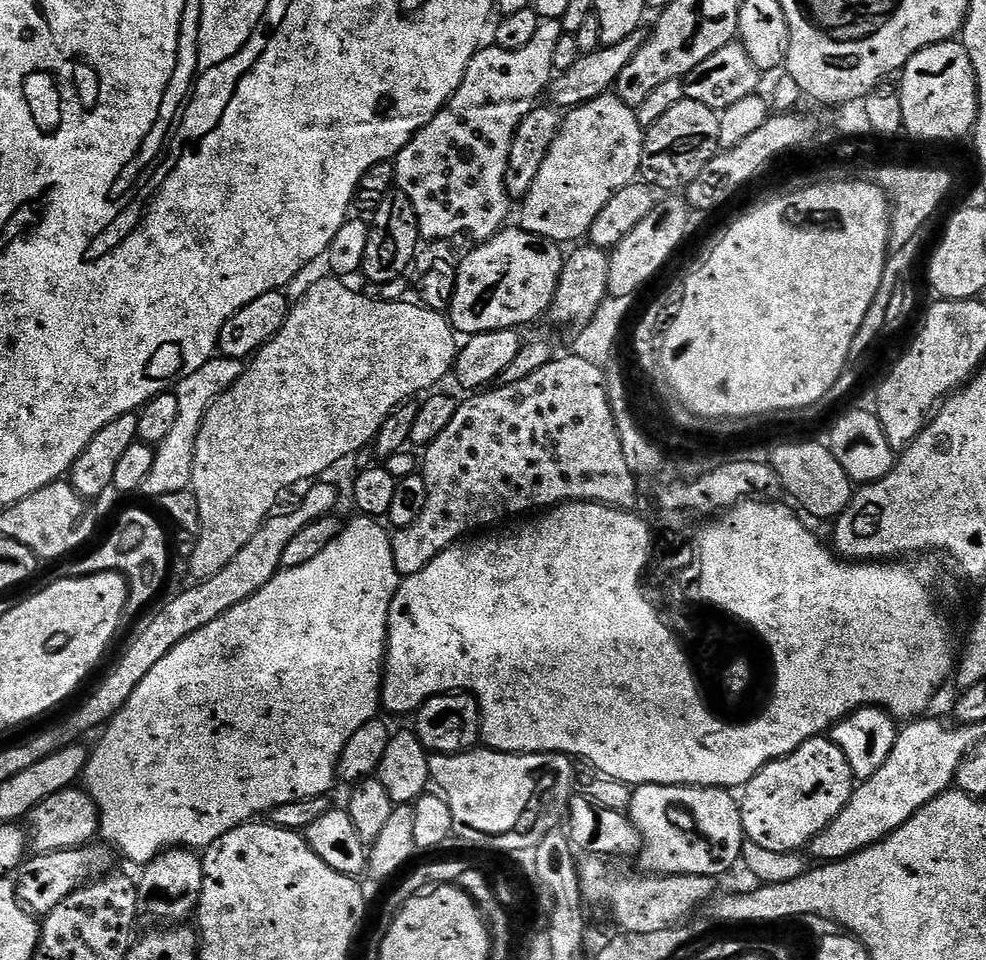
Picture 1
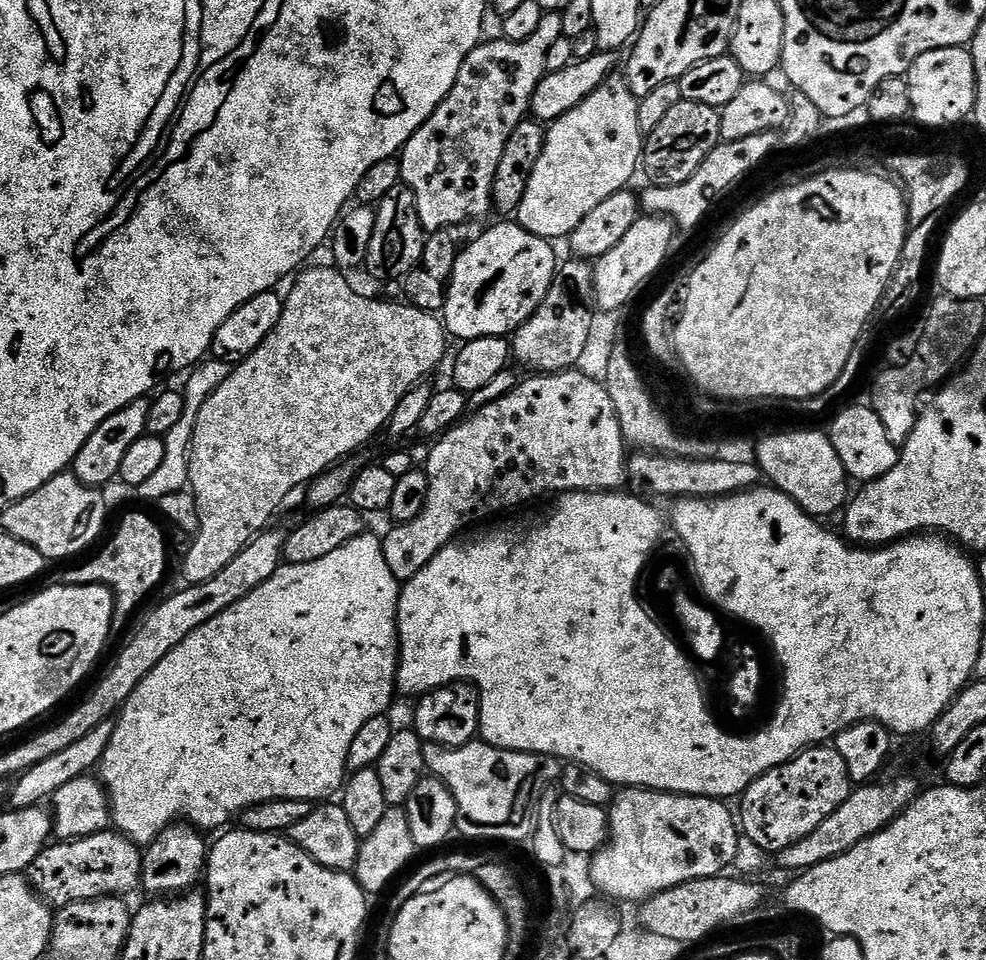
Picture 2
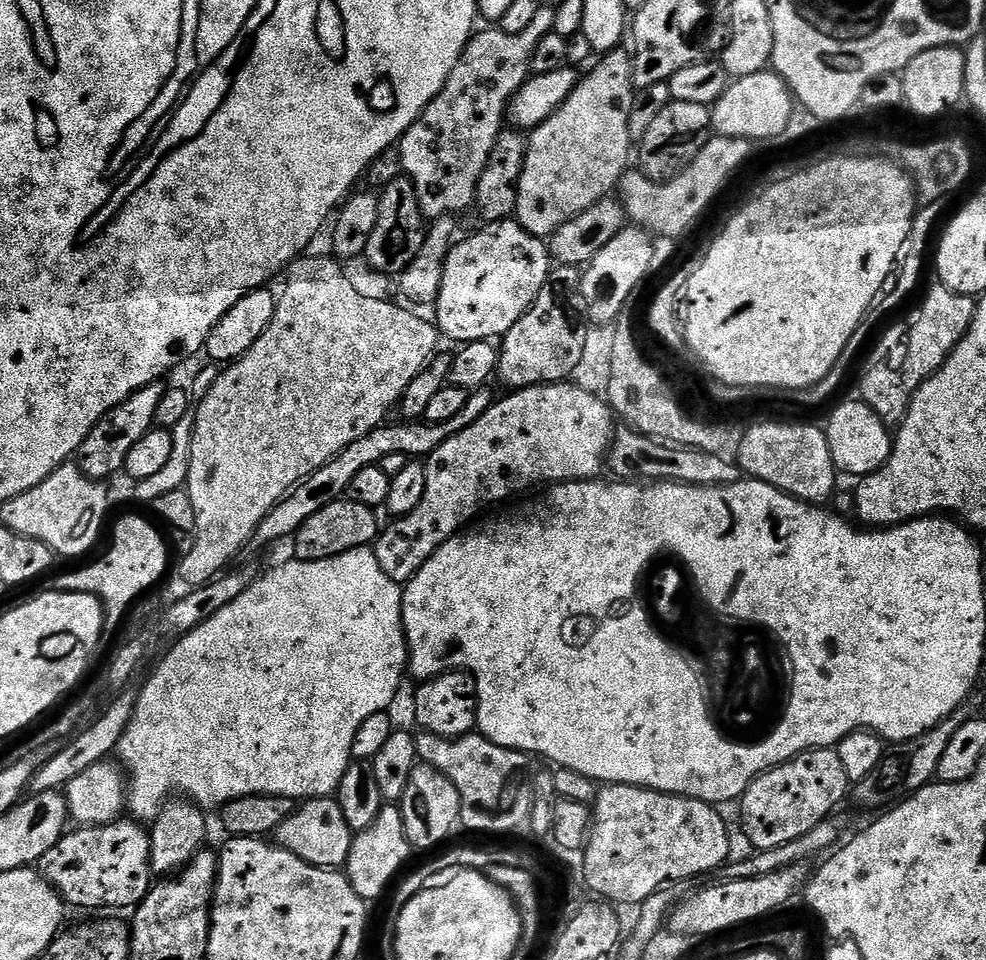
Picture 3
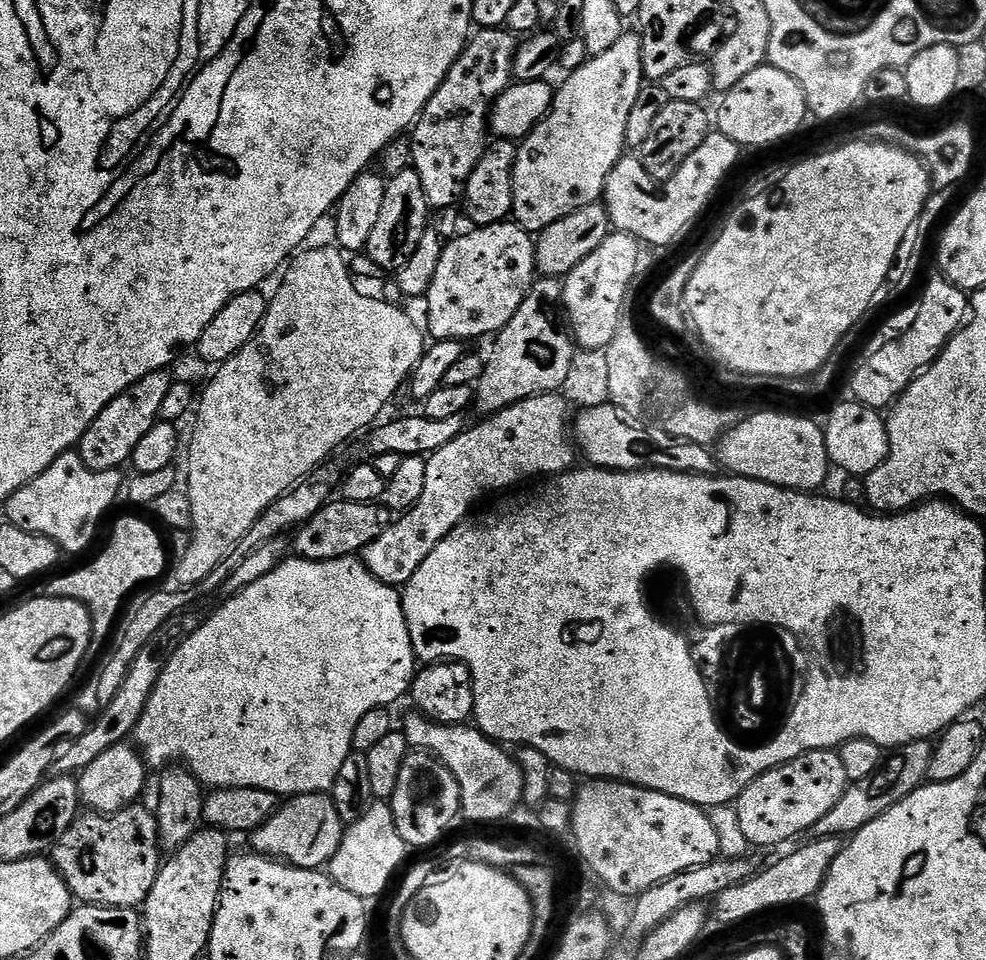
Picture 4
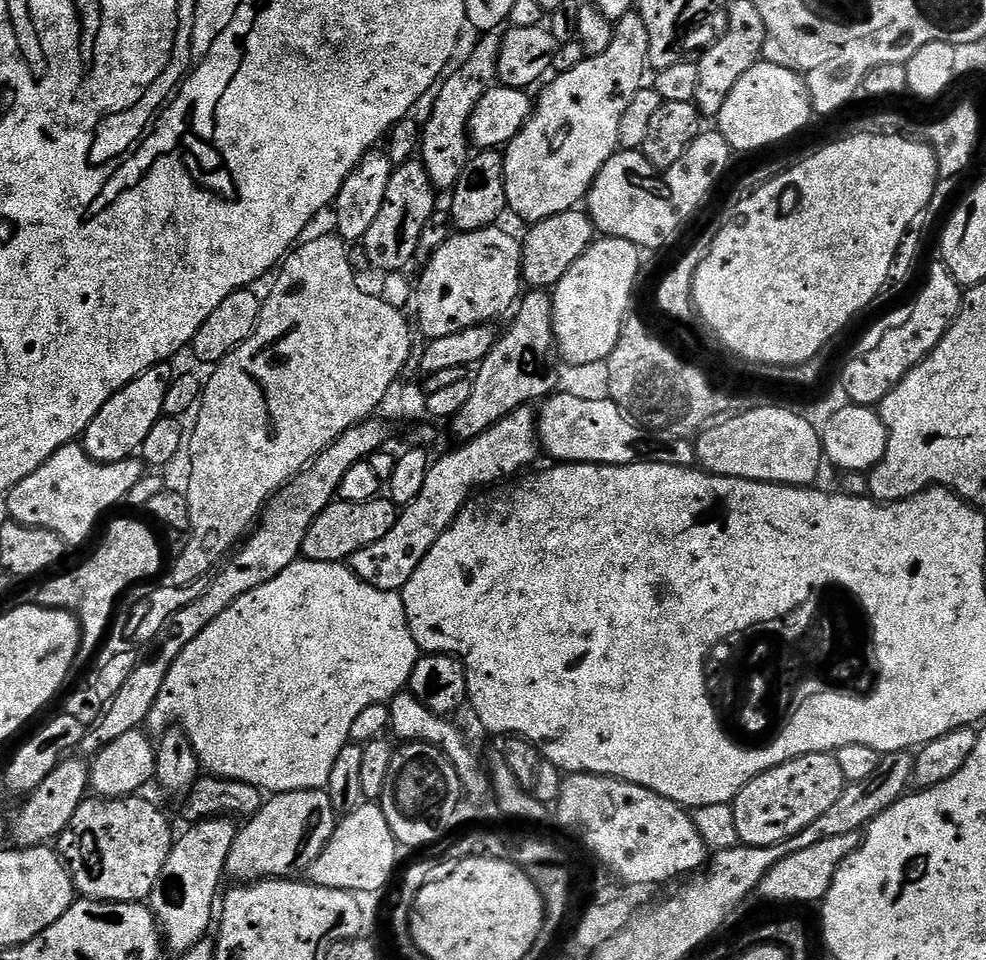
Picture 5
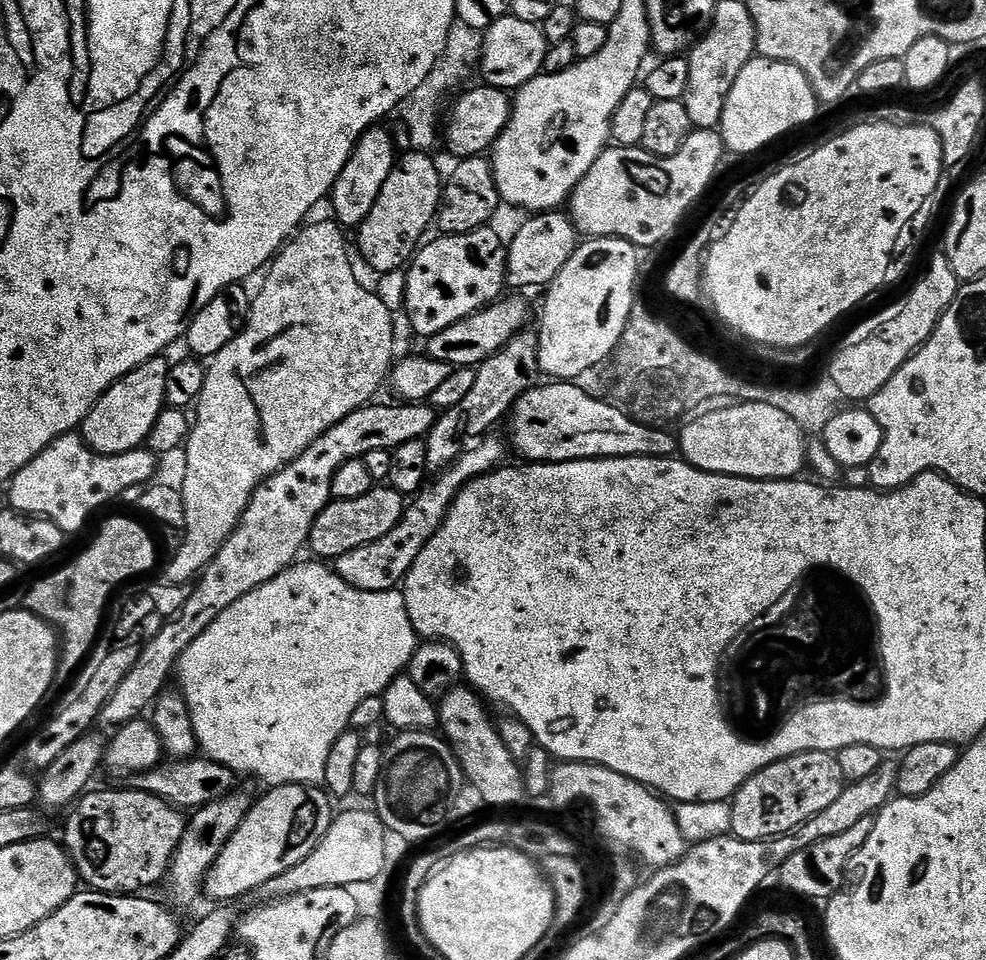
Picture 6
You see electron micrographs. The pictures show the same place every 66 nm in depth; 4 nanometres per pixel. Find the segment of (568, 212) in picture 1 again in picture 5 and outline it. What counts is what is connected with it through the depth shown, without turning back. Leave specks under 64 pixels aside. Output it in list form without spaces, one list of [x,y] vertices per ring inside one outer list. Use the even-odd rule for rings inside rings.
[[[639,11],[627,12],[615,21],[612,41],[602,54],[587,57],[574,70],[553,75],[539,89],[532,117],[502,152],[509,213],[531,226],[554,214],[573,211],[579,205],[576,203],[587,197],[598,170],[620,148],[618,126],[626,106],[645,83],[644,71],[650,68],[649,50],[646,22],[642,22]]]

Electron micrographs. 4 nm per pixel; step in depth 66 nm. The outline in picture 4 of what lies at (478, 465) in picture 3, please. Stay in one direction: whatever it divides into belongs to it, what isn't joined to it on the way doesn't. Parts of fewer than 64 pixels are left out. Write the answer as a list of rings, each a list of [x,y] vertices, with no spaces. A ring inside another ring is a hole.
[[[563,395],[531,396],[506,410],[481,419],[481,424],[473,423],[462,434],[458,434],[454,442],[446,442],[442,450],[433,452],[427,457],[426,490],[422,490],[422,498],[418,498],[418,502],[409,512],[393,519],[388,529],[374,542],[370,542],[370,546],[364,548],[362,559],[368,572],[374,574],[374,578],[389,584],[391,588],[399,589],[406,582],[410,582],[410,578],[414,578],[414,570],[418,570],[418,566],[426,562],[430,550],[434,550],[434,546],[438,546],[438,542],[442,542],[446,534],[450,534],[460,523],[469,519],[471,512],[468,511],[472,504],[478,503],[483,496],[500,492],[503,488],[512,488],[515,484],[522,483],[527,476],[551,478],[569,471],[577,463],[578,448],[570,435],[568,409],[570,404]]]

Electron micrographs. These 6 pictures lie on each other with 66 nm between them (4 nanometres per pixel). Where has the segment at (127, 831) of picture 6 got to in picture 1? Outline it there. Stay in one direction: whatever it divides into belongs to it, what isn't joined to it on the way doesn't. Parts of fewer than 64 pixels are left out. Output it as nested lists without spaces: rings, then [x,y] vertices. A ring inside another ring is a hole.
[[[85,846],[61,852],[41,852],[29,855],[14,876],[20,903],[29,912],[43,918],[49,916],[54,910],[54,906],[61,904],[67,896],[77,892],[81,886],[109,875],[113,871],[113,853],[107,847],[96,847]]]

